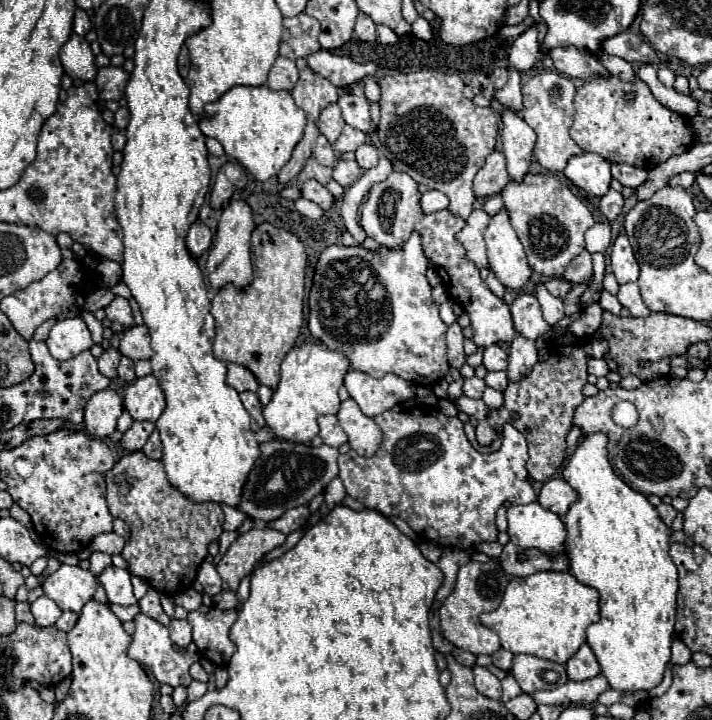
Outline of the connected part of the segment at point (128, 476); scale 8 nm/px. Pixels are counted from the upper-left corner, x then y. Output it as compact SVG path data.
M142 451L124 455L106 473L106 487L108 487L106 501L108 501L110 513L114 517L126 521L130 527L130 533L132 533L130 541L126 543L126 547L122 551L122 557L130 565L128 571L132 575L146 579L162 595L176 595L176 593L188 589L192 585L192 581L196 579L196 571L198 571L200 563L208 555L210 541L218 541L220 533L224 531L222 529L224 513L222 513L220 505L218 503L196 503L190 497L182 495L176 487L170 485L166 471L164 471L164 463L142 455Z

